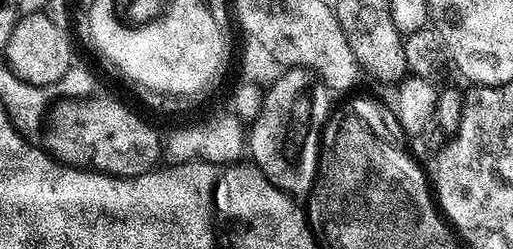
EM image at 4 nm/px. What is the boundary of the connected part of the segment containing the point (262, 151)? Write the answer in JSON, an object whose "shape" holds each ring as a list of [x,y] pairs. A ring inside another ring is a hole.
{"shape":[[[293,67],[282,74],[285,75],[273,81],[272,88],[264,91],[264,102],[255,119],[251,120],[246,135],[246,147],[251,162],[278,189],[293,197],[304,197],[309,194],[316,179],[321,132],[333,110],[333,96],[326,84],[312,71]]]}

